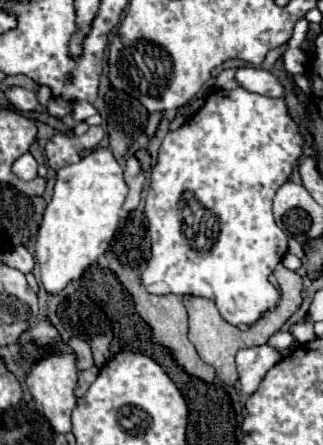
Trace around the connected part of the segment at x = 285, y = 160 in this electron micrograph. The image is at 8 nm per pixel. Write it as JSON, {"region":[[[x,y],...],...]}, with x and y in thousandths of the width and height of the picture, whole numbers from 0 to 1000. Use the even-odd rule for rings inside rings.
{"region":[[[749,196],[718,204],[663,204],[632,240],[557,290],[526,294],[489,339],[489,362],[464,393],[446,483],[471,542],[471,578],[440,613],[440,636],[471,663],[601,663],[663,672],[687,717],[724,735],[793,726],[824,699],[848,694],[867,658],[830,631],[848,600],[892,564],[892,533],[842,488],[842,447],[867,416],[904,389],[904,371],[935,348],[935,308],[923,281],[898,267],[879,222],[762,209]],[[570,429],[594,429],[625,465],[650,470],[681,501],[675,542],[650,564],[607,564],[563,519],[557,447]]]}

